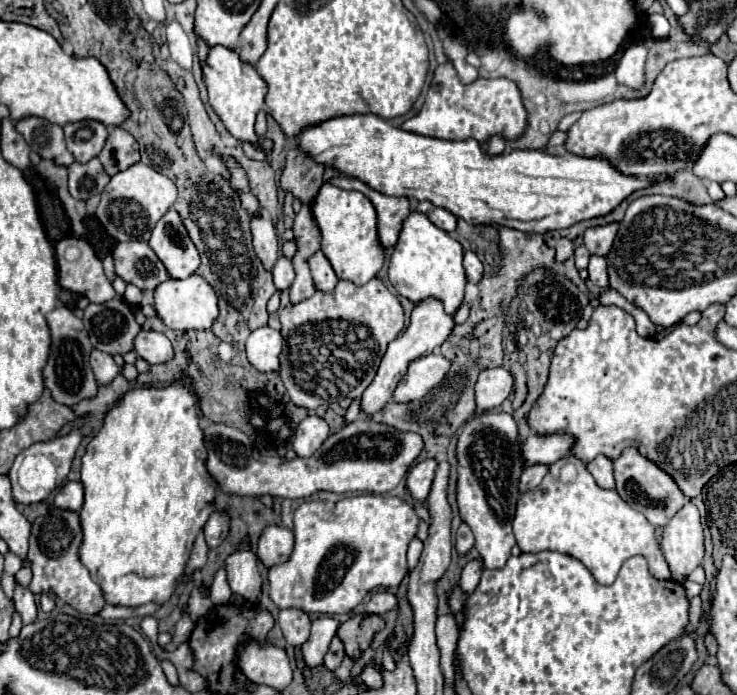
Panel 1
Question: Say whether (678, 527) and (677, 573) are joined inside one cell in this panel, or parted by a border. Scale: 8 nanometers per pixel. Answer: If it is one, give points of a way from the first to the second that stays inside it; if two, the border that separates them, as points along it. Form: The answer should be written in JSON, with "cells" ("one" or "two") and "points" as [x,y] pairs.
{"cells":"one","points":[[684,539]]}

